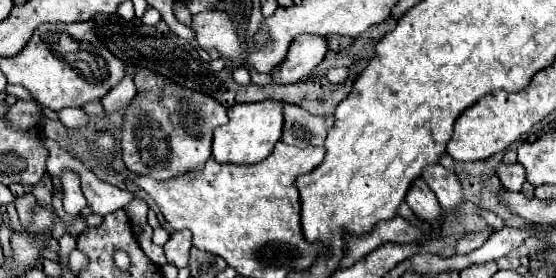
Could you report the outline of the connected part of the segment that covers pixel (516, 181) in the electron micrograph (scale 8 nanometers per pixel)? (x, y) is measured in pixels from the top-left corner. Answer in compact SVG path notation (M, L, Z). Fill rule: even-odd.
M500 164L496 174L498 174L502 186L508 188L508 190L518 190L520 192L520 188L522 188L522 184L526 180L526 170L524 170L522 164L512 164L512 166Z

